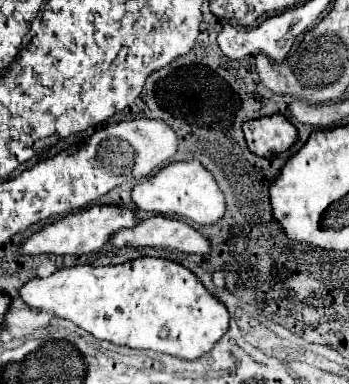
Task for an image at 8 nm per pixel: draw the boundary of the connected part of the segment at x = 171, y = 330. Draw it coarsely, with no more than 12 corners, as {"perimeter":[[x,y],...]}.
{"perimeter":[[184,265],[64,267],[20,289],[114,345],[206,355],[228,311]]}

